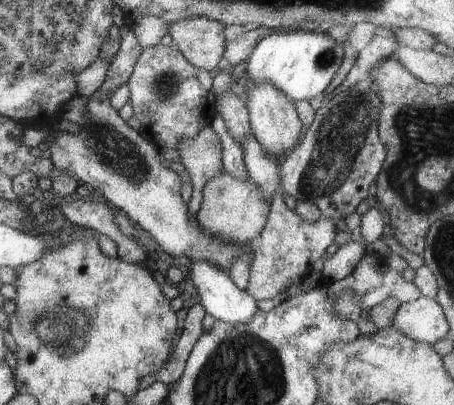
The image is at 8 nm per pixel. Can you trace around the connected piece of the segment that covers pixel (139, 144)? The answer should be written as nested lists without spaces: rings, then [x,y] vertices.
[[[127,31],[120,40],[115,58],[108,64],[101,86],[87,97],[82,115],[84,123],[78,124],[79,131],[53,132],[44,141],[45,153],[55,168],[91,186],[101,194],[105,203],[125,214],[133,226],[147,232],[162,249],[162,253],[171,257],[185,256],[191,262],[205,260],[223,270],[229,270],[229,264],[237,256],[249,254],[251,264],[256,257],[251,245],[245,248],[245,242],[211,236],[197,222],[197,216],[193,219],[187,216],[189,206],[181,199],[179,176],[163,164],[159,152],[141,138],[137,131],[129,128],[111,107],[111,94],[126,84],[141,51],[137,37]]]

